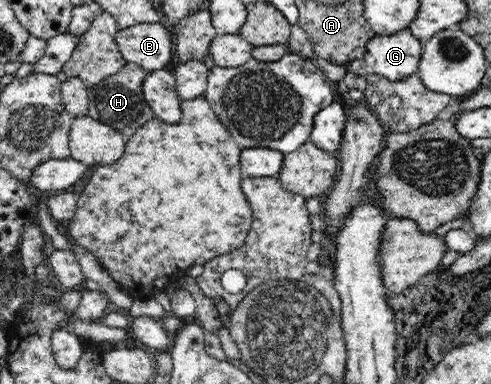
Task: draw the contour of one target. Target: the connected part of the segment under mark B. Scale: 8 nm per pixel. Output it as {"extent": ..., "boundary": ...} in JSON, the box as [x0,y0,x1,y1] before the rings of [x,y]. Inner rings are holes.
{"extent":[117,23,175,73],"boundary":[[[163,23],[138,24],[117,34],[119,51],[127,63],[134,63],[148,73],[163,70],[175,62],[171,33]]]}

